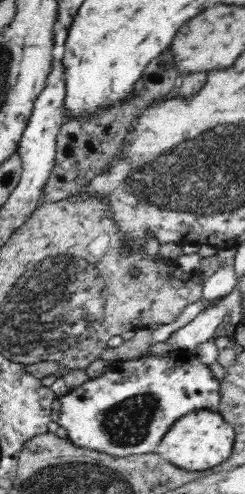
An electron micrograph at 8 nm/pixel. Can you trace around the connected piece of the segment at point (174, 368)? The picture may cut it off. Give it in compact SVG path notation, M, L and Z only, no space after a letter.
M172 349L162 358L147 355L108 366L100 376L89 378L81 386L69 390L67 395L53 400L52 421L67 430L67 438L73 440L73 444L119 458L155 452L160 440L177 419L201 409L219 412L219 407L221 382L213 375L211 367L190 351Z

